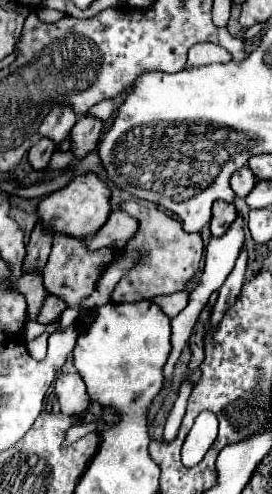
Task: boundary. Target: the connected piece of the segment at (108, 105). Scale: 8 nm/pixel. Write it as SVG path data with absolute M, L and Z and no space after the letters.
M119 95L117 99L111 99L111 101L97 103L97 105L93 105L85 115L87 115L87 117L95 117L95 119L99 119L99 121L107 123L107 119L111 117L111 113L115 111L115 107L119 105L119 101L121 101L121 99L123 99L123 95Z

